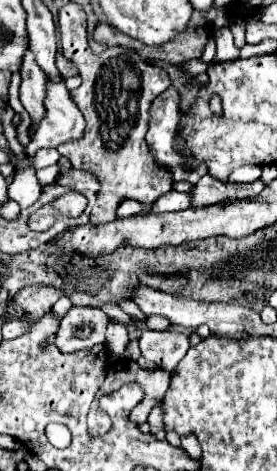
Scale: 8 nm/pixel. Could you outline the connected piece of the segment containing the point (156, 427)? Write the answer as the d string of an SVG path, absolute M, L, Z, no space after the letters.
M160 404L152 408L150 416L148 416L148 424L150 424L150 434L156 434L162 430L162 410L160 410Z

